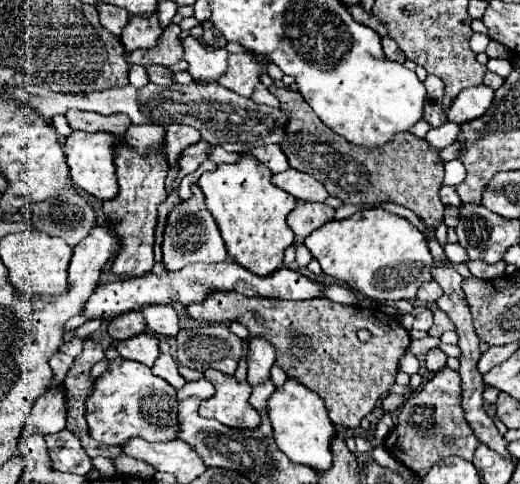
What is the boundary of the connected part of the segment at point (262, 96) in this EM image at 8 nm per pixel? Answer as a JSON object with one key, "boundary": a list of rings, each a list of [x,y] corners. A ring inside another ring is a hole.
{"boundary":[[[262,83],[256,85],[256,93],[252,93],[250,99],[256,101],[256,103],[260,103],[260,105],[270,105],[270,107],[278,107],[280,105],[280,101]]]}

